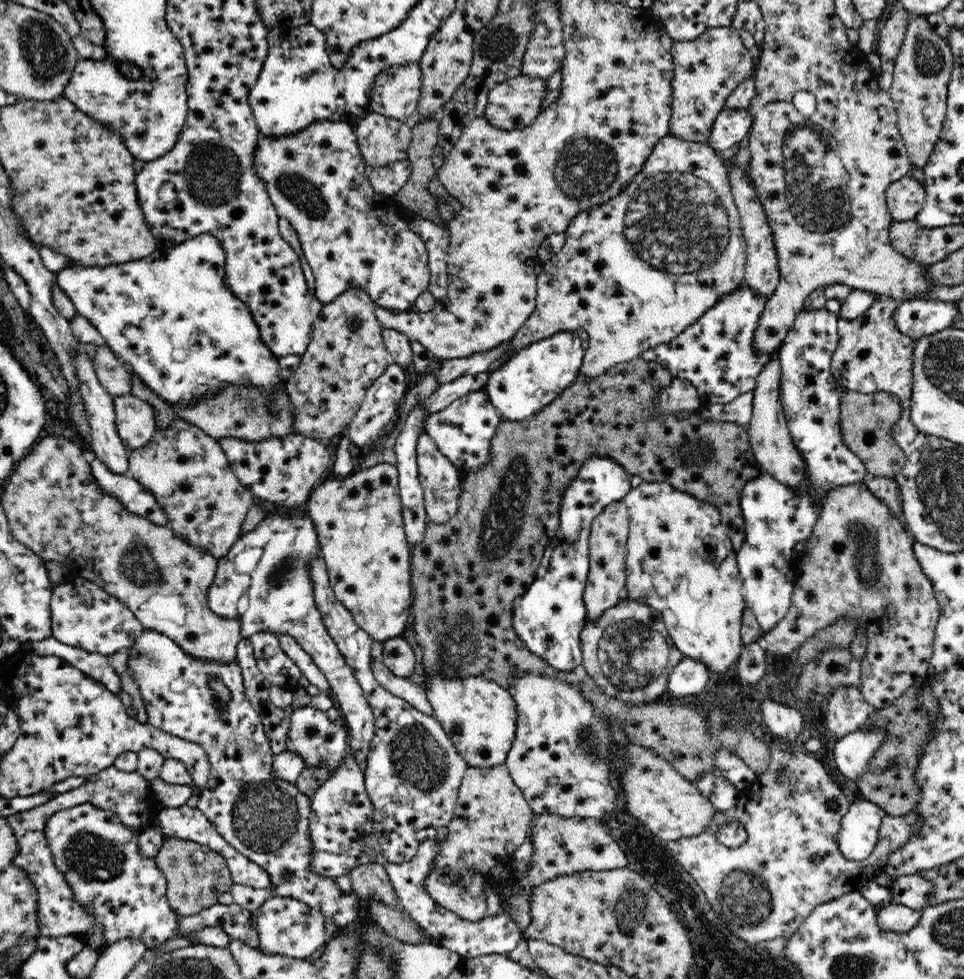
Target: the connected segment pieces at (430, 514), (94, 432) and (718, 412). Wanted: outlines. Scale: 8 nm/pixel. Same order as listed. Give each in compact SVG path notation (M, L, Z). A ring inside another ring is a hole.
M424 432L417 440L417 465L419 468L419 481L424 489L425 511L427 518L436 524L444 524L451 516L456 514L459 507L460 496L463 492L463 481L460 479L458 467L440 452L436 443L428 433Z
M79 350L74 352L74 363L76 367L76 375L80 381L80 393L82 393L82 401L84 401L84 411L88 417L91 434L91 448L93 454L91 458L100 460L112 472L118 474L128 474L128 453L129 451L124 446L123 440L119 437L116 430L115 410L113 396L100 384L96 371L94 370L94 362L86 353Z
M753 390L739 394L736 400L728 404L710 405L701 415L718 422L733 422L740 426L748 426L753 415Z

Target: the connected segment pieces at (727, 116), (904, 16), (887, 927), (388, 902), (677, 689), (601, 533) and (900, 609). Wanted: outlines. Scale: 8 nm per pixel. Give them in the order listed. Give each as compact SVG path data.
M726 109L712 123L710 146L721 153L730 149L748 136L752 115L746 109Z
M899 5L882 26L879 33L880 39L877 53L880 55L882 62L894 62L900 50L900 44L904 40L906 26L908 26L906 20L910 18L910 14L911 12L908 9Z
M890 902L878 907L877 923L885 931L908 932L920 920L920 911Z
M377 862L360 864L350 874L352 890L362 899L375 899L386 906L399 908L399 898L386 869Z
M683 657L682 660L672 668L668 677L668 694L670 698L685 698L685 696L700 695L704 692L710 671L703 662L693 658Z
M623 500L604 507L592 521L588 538L589 574L583 595L583 602L588 611L588 624L594 624L607 608L616 606L625 593L628 535L629 512Z
M858 482L854 484L846 484L846 486L838 486L836 490L830 490L826 494L824 500L820 500L820 514L818 520L812 528L810 538L806 540L804 548L804 558L800 565L800 574L795 580L795 588L793 589L792 604L788 608L787 616L774 628L771 632L764 633L761 636L761 642L766 650L771 650L776 655L786 655L793 650L798 650L799 646L806 642L812 635L816 635L818 630L832 626L838 620L847 620L847 622L855 622L857 624L857 634L862 632L867 636L867 647L865 648L865 655L860 661L862 667L862 685L861 692L864 699L870 703L874 709L886 708L894 703L902 694L907 692L915 684L918 678L926 677L928 672L928 664L933 652L933 644L935 641L935 631L940 617L940 603L935 600L934 586L932 581L924 575L920 562L916 561L913 554L913 540L914 537L910 536L908 529L903 526L903 523L891 513L888 505L884 504L879 498L876 498L865 487L864 483Z

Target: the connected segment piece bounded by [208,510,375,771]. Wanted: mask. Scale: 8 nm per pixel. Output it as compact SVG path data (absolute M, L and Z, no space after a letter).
M277 510L264 517L252 531L241 535L228 555L219 559L216 576L208 590L208 605L214 614L240 622L242 639L270 632L276 636L288 635L300 643L328 679L336 706L346 720L350 735L348 748L364 771L369 744L375 733L374 715L354 671L328 633L322 613L316 607L311 565L320 556L320 541L310 513L307 510L301 513Z

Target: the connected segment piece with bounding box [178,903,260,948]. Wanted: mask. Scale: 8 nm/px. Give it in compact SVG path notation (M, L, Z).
M216 903L189 917L179 920L181 934L196 932L204 926L217 926L232 939L244 941L250 947L258 947L260 939L256 926L255 912L242 908L239 904Z

